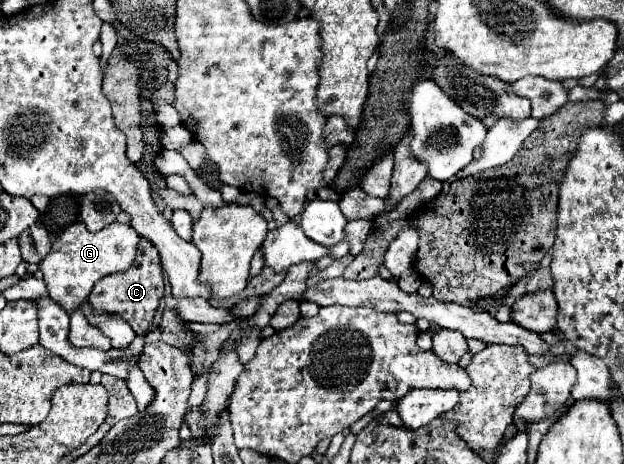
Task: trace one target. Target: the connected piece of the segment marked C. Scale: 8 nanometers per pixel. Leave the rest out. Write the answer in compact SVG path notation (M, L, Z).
M141 239L133 265L123 273L113 273L113 275L107 275L105 279L99 279L87 303L91 303L95 313L117 315L123 321L127 321L137 335L145 335L151 331L153 317L161 297L163 297L163 273L161 273L159 253L147 239Z

